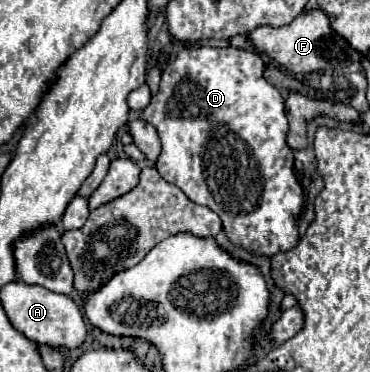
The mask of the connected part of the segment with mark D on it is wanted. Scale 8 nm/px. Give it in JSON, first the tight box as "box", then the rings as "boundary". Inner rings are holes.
{"box":[143,47,305,257],"boundary":[[[193,47],[193,49],[183,49],[179,51],[177,59],[173,63],[169,63],[163,73],[161,73],[161,83],[159,83],[159,93],[151,97],[151,103],[143,109],[143,119],[153,123],[159,131],[161,143],[163,143],[163,151],[155,163],[157,171],[161,173],[161,177],[173,185],[177,185],[191,201],[199,203],[199,205],[207,205],[209,209],[213,209],[221,221],[223,221],[223,229],[229,235],[229,239],[249,251],[255,251],[259,255],[267,255],[273,257],[279,251],[289,251],[297,245],[299,241],[299,231],[297,231],[297,219],[299,213],[303,209],[305,203],[305,193],[303,187],[299,183],[299,179],[295,177],[293,171],[293,149],[287,145],[287,117],[285,117],[285,99],[283,95],[271,85],[267,83],[267,79],[263,77],[265,71],[265,63],[263,59],[249,49],[235,49],[235,47]]]}

